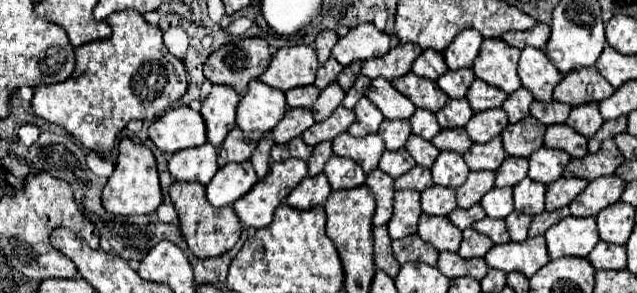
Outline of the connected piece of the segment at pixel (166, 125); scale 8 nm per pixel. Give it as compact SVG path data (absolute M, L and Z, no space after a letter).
M176 107L156 119L148 135L162 153L176 153L188 147L200 147L206 143L204 119L190 107Z

